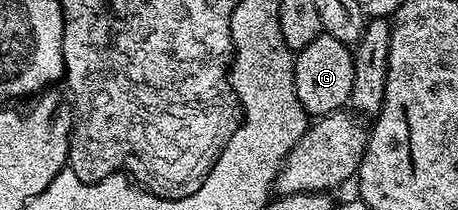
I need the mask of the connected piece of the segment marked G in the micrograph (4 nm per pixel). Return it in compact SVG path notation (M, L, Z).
M322 33L304 47L302 51L296 52L293 67L293 87L295 97L301 102L301 108L305 110L306 116L324 117L340 112L341 106L347 104L353 98L353 82L355 81L354 52L350 44L331 37L328 33Z

